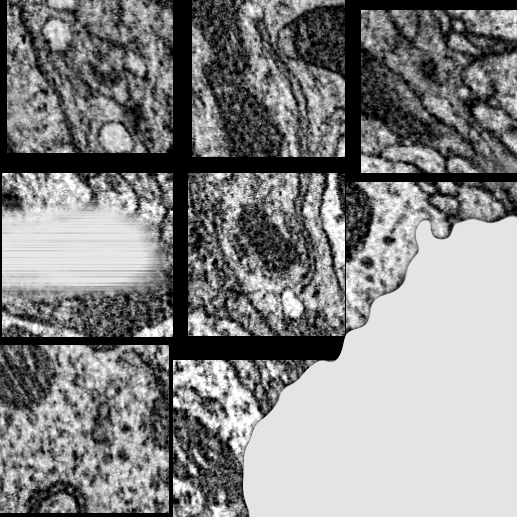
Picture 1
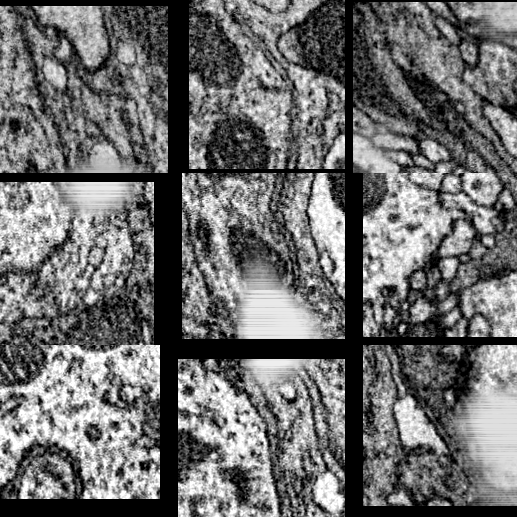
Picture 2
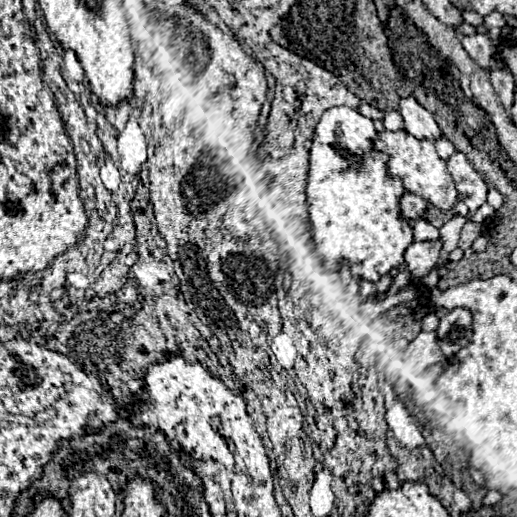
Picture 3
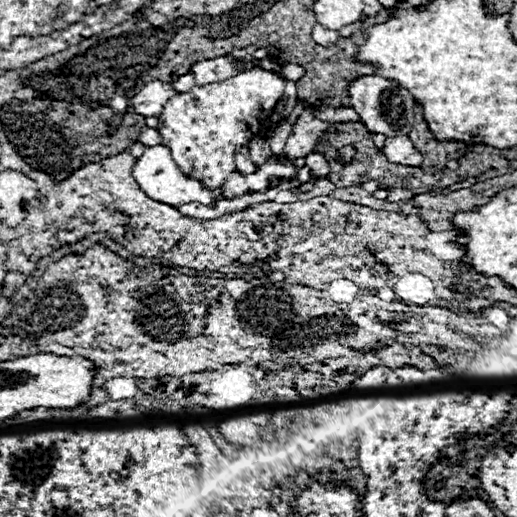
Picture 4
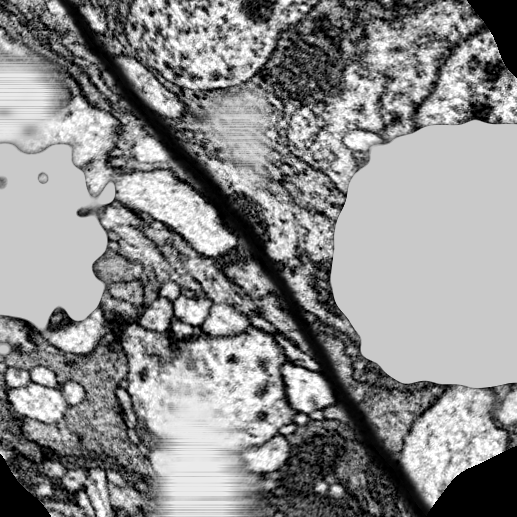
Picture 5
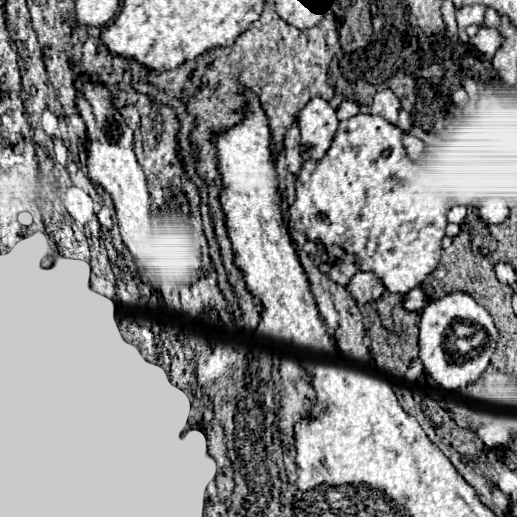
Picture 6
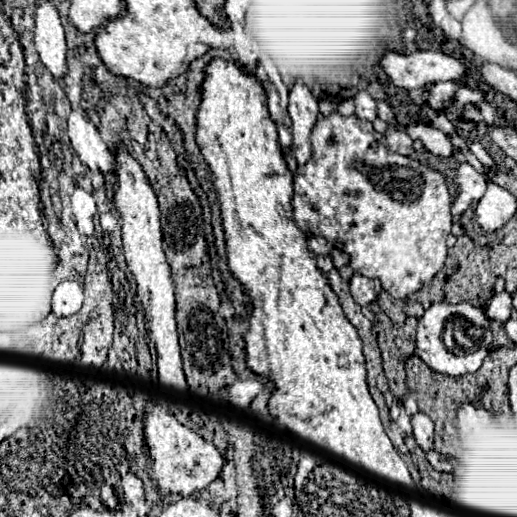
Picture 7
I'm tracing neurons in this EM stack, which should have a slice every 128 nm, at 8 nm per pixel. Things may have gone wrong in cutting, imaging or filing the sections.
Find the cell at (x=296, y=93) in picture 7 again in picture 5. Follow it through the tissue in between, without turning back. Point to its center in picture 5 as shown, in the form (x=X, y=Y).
(x=309, y=393)

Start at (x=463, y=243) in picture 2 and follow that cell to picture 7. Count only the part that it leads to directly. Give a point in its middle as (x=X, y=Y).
(x=364, y=290)

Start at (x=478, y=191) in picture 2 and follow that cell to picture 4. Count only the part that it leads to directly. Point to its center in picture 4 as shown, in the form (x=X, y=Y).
(x=207, y=71)

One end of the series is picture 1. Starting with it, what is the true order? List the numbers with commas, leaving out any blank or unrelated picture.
1, 2, 3, 4, 5, 6, 7

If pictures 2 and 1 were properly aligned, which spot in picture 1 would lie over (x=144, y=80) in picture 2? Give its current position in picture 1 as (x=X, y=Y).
(x=152, y=57)

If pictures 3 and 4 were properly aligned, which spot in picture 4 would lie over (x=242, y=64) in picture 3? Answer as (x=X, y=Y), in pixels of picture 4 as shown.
(x=78, y=243)

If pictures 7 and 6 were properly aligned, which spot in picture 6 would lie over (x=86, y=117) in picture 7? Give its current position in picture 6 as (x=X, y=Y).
(x=77, y=118)

